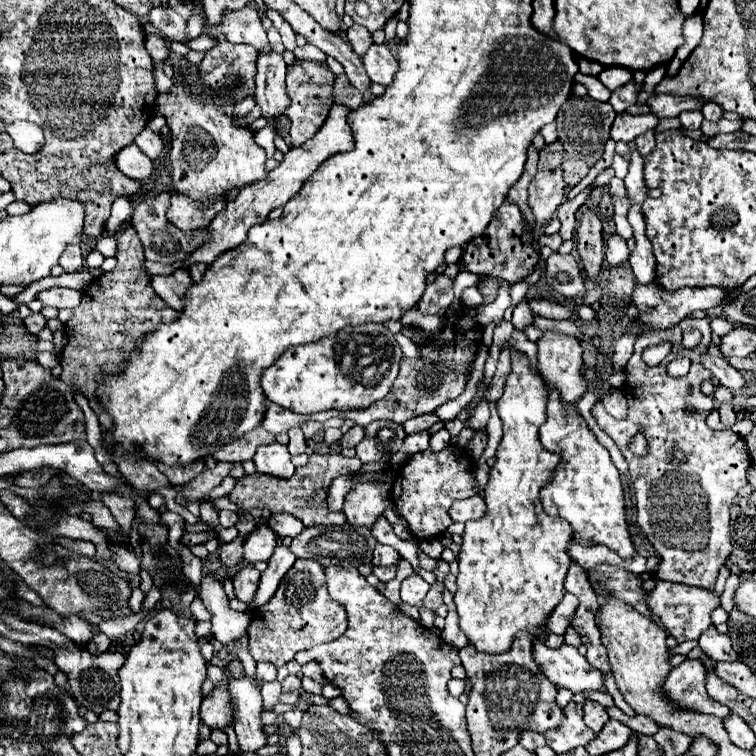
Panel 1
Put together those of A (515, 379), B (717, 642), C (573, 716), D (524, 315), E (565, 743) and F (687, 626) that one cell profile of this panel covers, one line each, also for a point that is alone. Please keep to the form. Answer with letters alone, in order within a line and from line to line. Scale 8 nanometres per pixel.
A
B
C E
D
F

